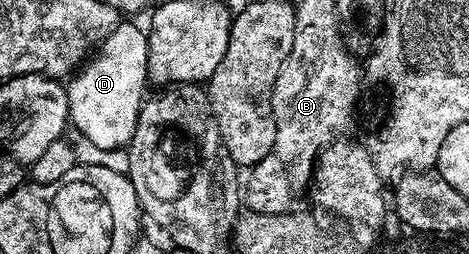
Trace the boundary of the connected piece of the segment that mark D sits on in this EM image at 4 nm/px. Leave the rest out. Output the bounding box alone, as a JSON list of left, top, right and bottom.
[66,22,149,150]

